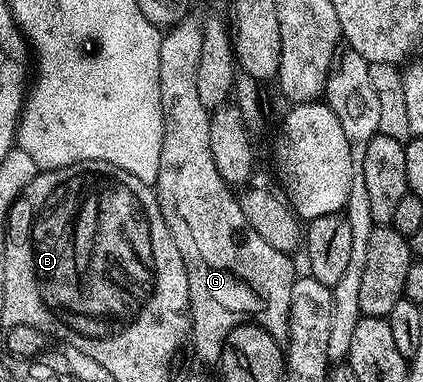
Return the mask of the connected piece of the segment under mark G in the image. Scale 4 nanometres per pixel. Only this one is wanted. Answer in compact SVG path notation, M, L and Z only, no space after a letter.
M187 18L181 24L174 25L163 35L162 45L160 46L160 98L162 99L162 117L164 118L164 142L160 146L160 174L158 181L153 184L154 195L158 197L158 205L162 211L164 222L180 250L180 254L186 263L186 273L188 274L188 286L190 287L190 335L193 340L192 350L200 350L197 359L201 363L217 365L222 359L222 347L220 338L226 338L226 333L233 328L236 321L234 319L237 312L254 312L252 318L247 318L245 323L258 324L268 334L285 338L290 335L290 291L296 279L294 264L287 253L276 250L248 226L248 218L244 218L244 210L238 204L238 196L233 192L231 185L227 184L224 178L220 178L220 170L216 170L216 162L212 162L212 146L208 146L208 126L210 125L210 112L200 102L200 93L196 91L196 66L200 66L200 42L202 41L202 25L196 19Z

